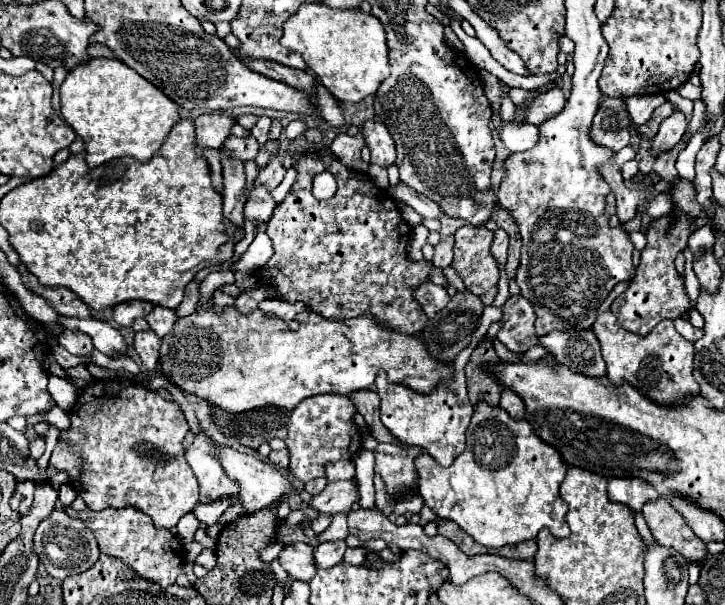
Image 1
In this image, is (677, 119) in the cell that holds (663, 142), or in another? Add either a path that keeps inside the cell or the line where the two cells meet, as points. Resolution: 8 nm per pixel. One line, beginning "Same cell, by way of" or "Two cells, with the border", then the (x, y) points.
Same cell, by way of (667, 130)

